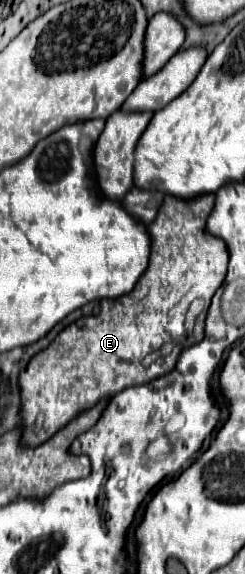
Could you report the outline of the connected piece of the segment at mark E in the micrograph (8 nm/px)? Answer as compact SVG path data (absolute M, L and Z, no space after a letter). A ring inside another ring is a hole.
M203 195L187 203L175 197L165 197L155 221L147 225L147 233L151 235L151 255L145 273L137 281L137 287L131 293L121 295L117 299L103 299L99 315L83 317L81 319L83 325L71 325L67 329L69 337L65 337L65 329L63 329L55 337L55 341L47 349L39 351L19 373L17 383L19 383L21 403L19 403L17 429L23 429L21 431L23 447L35 447L45 443L63 425L75 419L75 415L87 411L87 407L93 407L95 403L113 397L127 387L143 385L161 375L171 373L181 349L203 339L205 311L195 319L191 331L187 331L185 327L185 315L191 301L195 299L203 299L205 307L209 307L211 297L223 285L227 273L227 261L229 261L225 243L205 231L205 221L213 209L213 203L215 203L215 195Z

